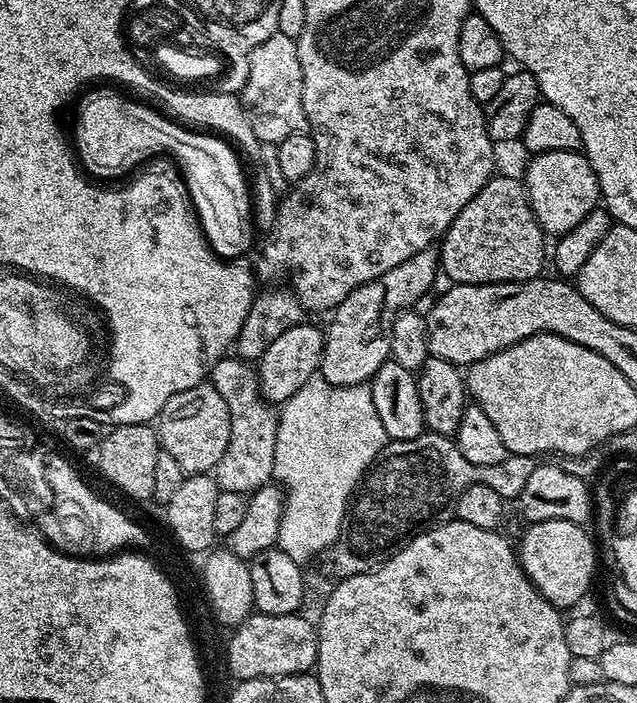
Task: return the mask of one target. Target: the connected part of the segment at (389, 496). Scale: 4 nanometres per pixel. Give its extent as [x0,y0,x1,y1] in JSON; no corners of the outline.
[323,430,541,581]

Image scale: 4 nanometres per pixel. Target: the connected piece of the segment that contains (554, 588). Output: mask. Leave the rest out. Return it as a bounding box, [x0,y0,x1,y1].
[518,520,596,609]

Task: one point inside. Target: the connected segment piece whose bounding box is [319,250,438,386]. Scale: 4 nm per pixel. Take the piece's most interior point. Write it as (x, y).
(357, 343)

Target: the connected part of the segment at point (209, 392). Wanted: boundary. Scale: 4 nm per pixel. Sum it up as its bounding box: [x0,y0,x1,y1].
[154,382,230,474]

